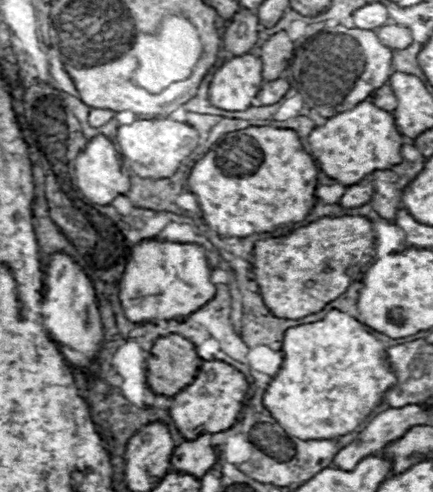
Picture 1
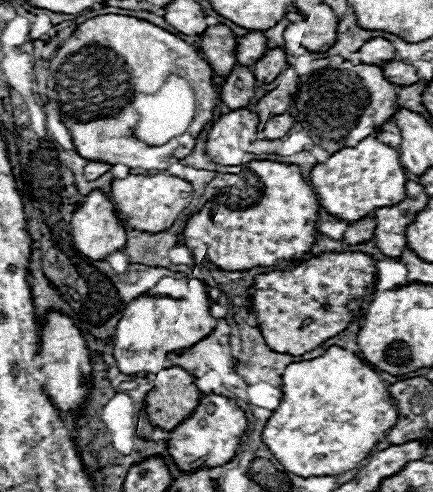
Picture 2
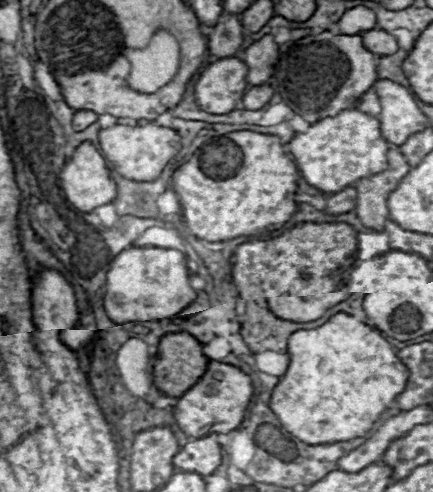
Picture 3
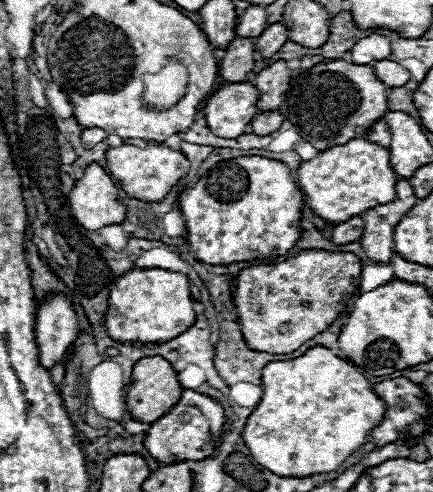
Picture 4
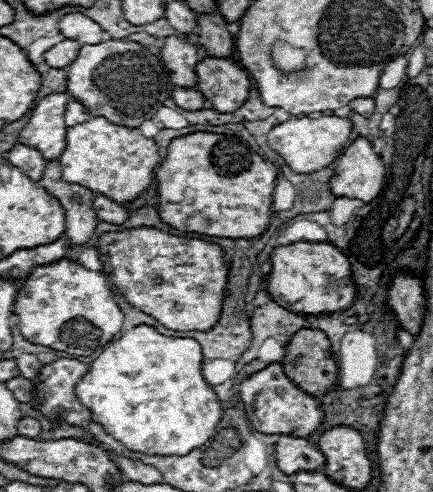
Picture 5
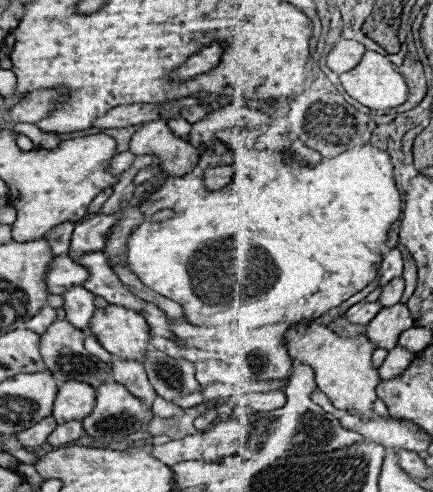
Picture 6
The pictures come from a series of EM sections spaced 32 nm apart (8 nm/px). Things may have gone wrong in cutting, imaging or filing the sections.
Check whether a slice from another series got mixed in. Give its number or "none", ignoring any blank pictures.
6

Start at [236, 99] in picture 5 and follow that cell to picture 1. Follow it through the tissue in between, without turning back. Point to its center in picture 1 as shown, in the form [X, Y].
[236, 85]

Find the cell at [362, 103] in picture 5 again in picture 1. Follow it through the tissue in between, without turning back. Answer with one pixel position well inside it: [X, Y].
[98, 118]

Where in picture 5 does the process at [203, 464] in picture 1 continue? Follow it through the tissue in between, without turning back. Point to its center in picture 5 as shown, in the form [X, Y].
[292, 454]

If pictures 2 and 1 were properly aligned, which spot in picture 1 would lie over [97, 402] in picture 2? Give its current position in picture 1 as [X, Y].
[104, 348]

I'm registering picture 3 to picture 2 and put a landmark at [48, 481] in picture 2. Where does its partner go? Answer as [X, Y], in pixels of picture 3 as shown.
[65, 427]

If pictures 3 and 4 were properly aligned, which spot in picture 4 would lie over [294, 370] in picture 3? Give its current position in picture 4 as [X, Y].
[268, 401]

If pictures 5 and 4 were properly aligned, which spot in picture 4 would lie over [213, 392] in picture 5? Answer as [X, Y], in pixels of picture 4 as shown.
[250, 416]

